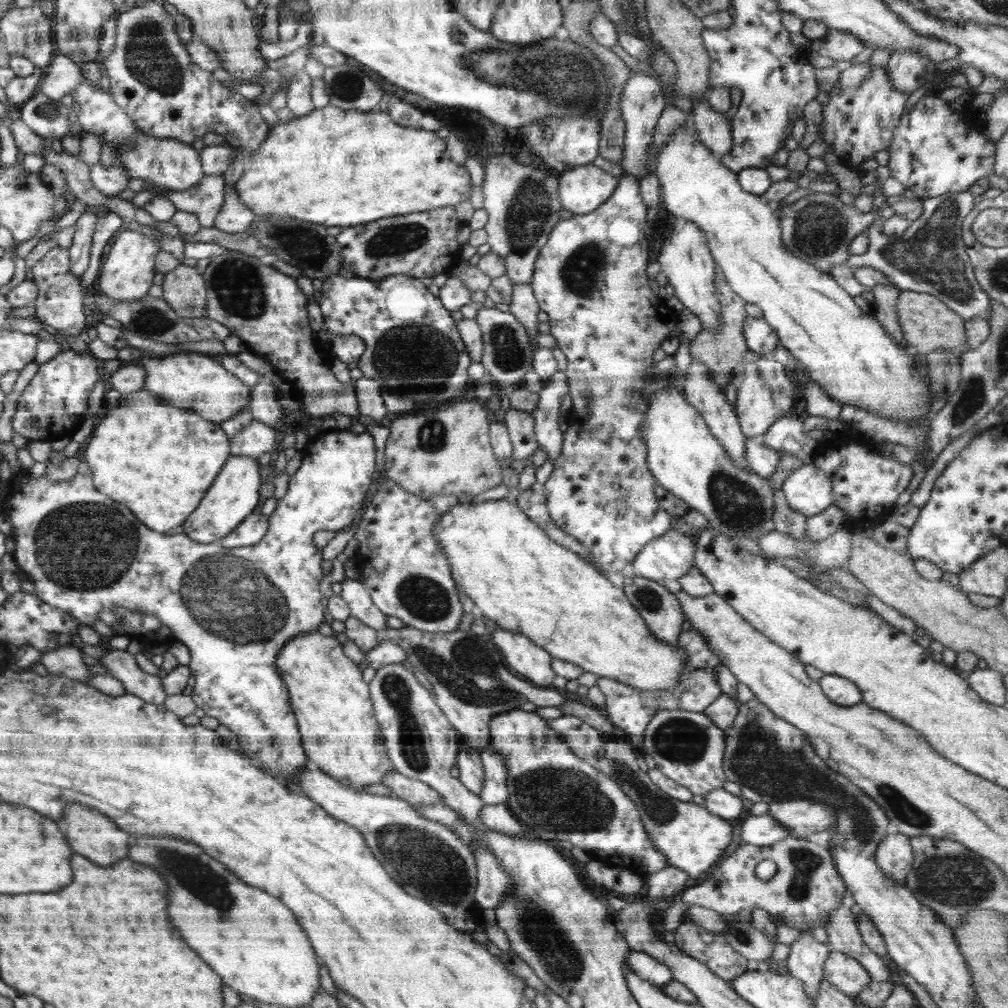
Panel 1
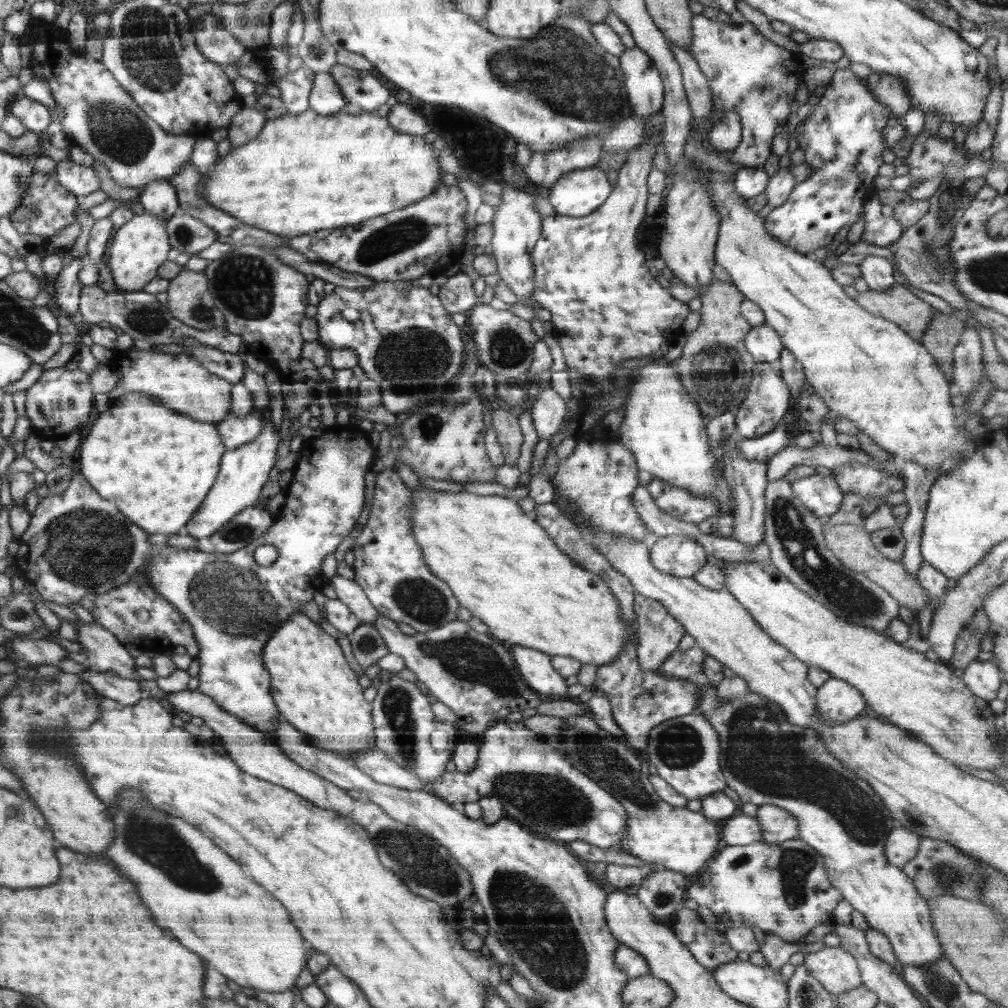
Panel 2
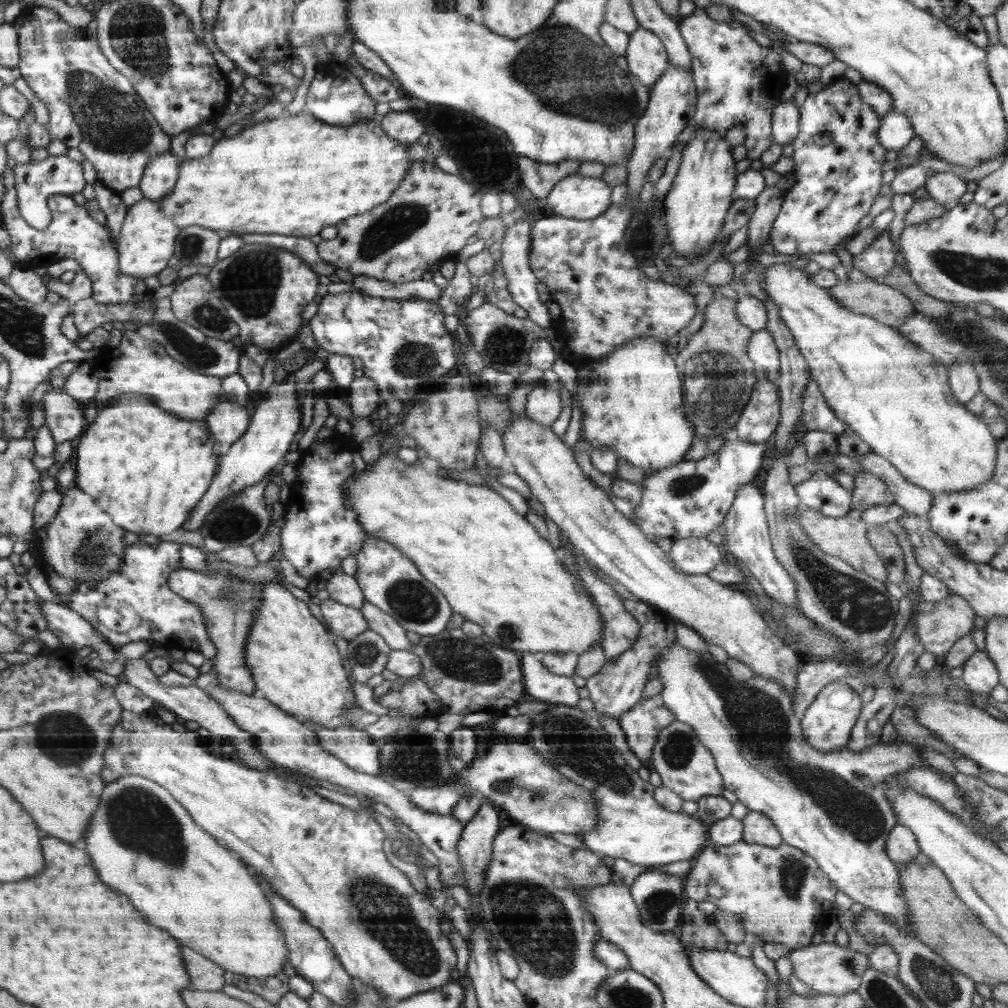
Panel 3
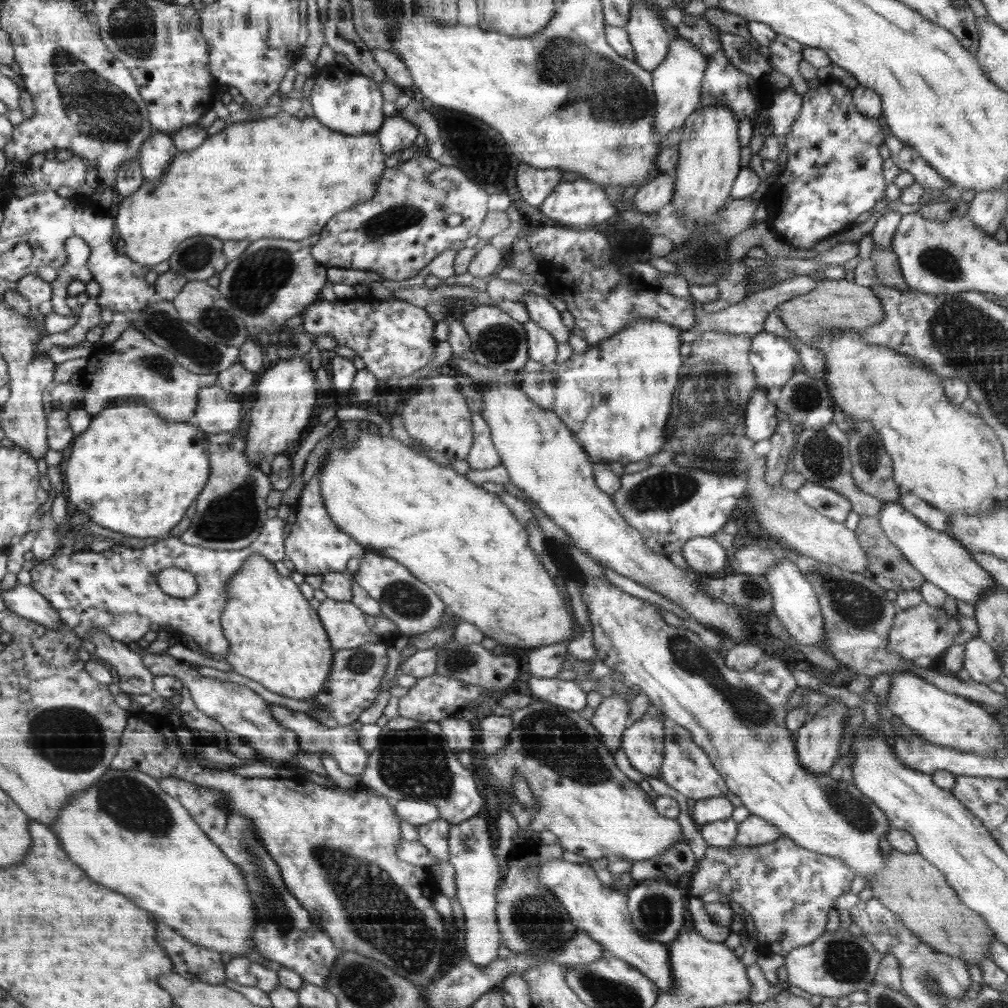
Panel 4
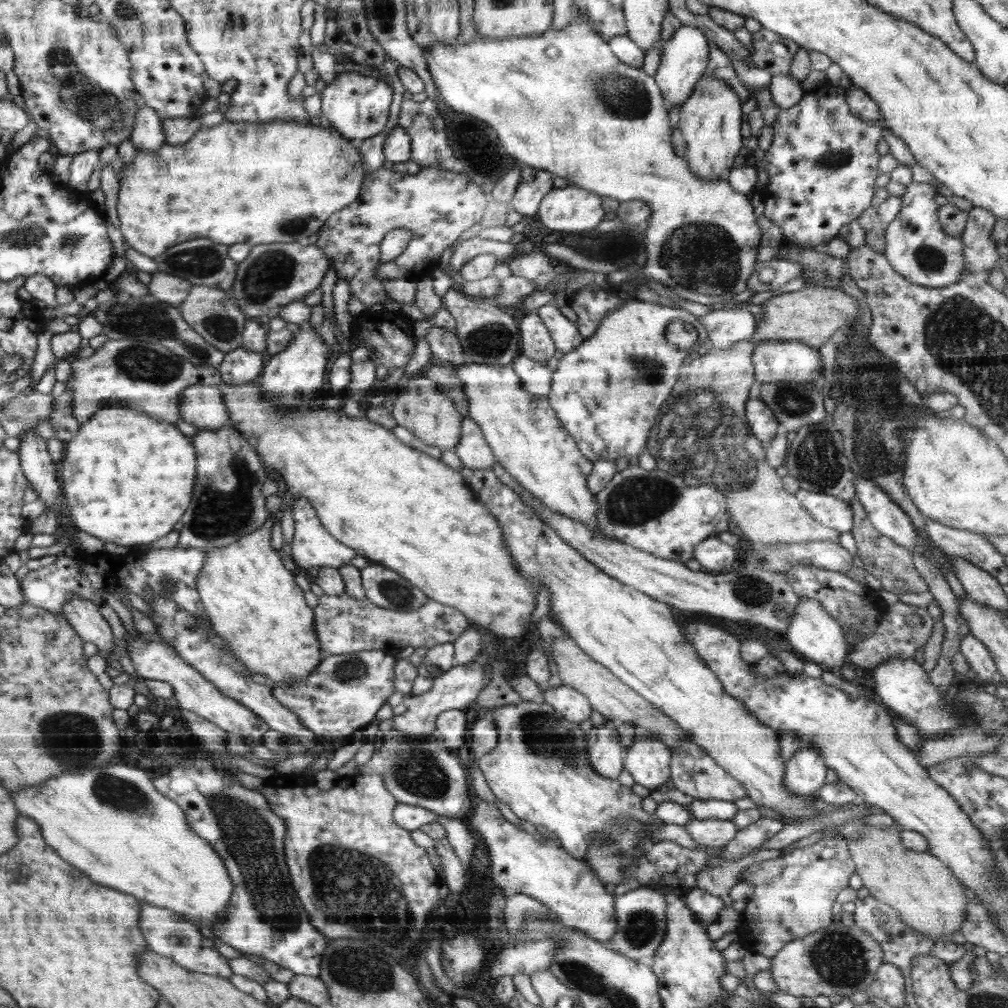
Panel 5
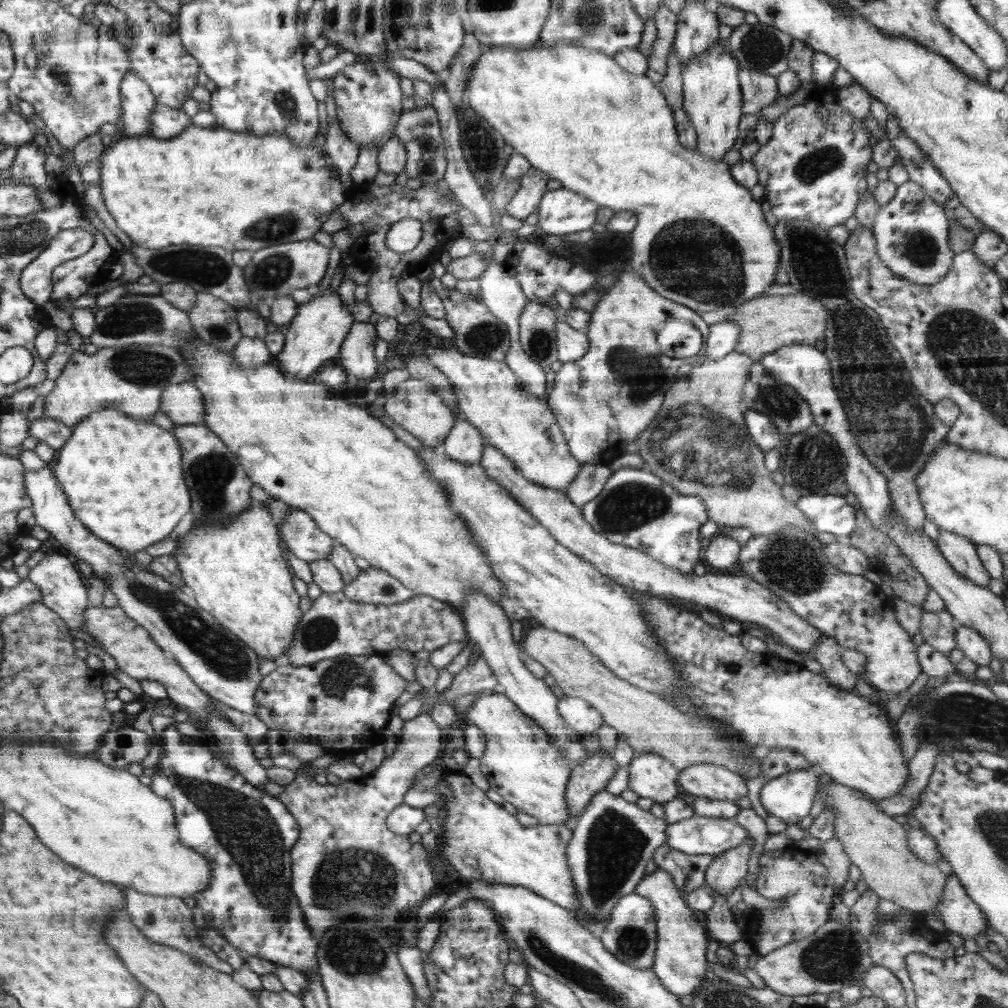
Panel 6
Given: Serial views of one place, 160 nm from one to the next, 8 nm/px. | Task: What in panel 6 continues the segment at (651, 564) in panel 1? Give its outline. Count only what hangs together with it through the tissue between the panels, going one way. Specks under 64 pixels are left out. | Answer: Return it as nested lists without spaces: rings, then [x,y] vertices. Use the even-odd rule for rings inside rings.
[[[720,535],[705,542],[703,547],[704,562],[710,568],[724,570],[732,567],[738,560],[741,546],[732,537]]]

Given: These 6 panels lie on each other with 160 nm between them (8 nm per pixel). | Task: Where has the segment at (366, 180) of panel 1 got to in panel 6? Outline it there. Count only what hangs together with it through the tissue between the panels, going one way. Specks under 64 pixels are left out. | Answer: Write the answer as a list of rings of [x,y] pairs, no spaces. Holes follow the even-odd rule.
[[[194,124],[185,128],[178,136],[170,139],[160,139],[152,135],[125,137],[118,135],[114,141],[106,147],[105,152],[96,161],[101,164],[99,184],[105,207],[116,221],[122,232],[131,238],[131,241],[146,248],[164,248],[168,244],[198,244],[198,246],[222,246],[226,250],[251,250],[266,248],[274,244],[286,244],[312,238],[332,214],[334,208],[340,206],[353,188],[347,189],[342,184],[342,179],[332,180],[330,172],[325,167],[325,158],[319,148],[310,143],[305,147],[294,144],[288,135],[272,132],[272,134],[255,135],[245,132],[234,132],[227,128],[212,126],[198,127]]]

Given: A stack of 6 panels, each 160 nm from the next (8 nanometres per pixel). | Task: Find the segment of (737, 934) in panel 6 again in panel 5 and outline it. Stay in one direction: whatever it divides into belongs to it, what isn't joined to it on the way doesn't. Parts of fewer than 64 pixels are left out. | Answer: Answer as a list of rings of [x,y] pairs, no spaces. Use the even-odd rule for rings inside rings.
[[[761,850],[750,853],[736,862],[724,862],[722,857],[710,856],[710,862],[704,866],[704,870],[698,874],[698,887],[713,896],[718,896],[726,908],[732,907],[730,892],[738,883],[741,873],[752,866],[754,862],[764,862],[764,860],[774,860],[783,851]]]

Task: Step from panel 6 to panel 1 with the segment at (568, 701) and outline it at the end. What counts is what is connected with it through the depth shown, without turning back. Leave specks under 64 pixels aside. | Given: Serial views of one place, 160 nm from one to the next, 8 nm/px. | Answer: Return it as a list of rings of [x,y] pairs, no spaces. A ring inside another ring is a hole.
[[[497,627],[491,634],[492,642],[500,649],[506,663],[533,684],[552,687],[556,673],[552,670],[553,657],[545,648],[526,640],[527,636]]]

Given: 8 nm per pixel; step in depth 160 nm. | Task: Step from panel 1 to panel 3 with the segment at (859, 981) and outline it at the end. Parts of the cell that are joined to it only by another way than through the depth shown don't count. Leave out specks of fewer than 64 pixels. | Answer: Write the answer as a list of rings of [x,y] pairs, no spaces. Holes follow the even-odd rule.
[[[836,943],[810,944],[794,949],[789,954],[796,978],[808,984],[815,994],[846,995],[856,992],[861,987],[863,972],[869,966],[868,953],[858,952],[853,948],[840,947]]]

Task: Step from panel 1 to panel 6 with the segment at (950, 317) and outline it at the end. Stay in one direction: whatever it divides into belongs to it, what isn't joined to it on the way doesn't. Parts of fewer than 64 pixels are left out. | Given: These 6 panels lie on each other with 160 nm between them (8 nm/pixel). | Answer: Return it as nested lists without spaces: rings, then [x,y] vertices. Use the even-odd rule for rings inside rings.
[[[797,293],[793,295],[768,295],[749,300],[741,304],[728,320],[735,322],[741,330],[734,351],[748,355],[752,362],[757,362],[767,354],[779,348],[794,343],[815,345],[816,342],[824,340],[825,326],[827,323],[827,308],[819,300]]]

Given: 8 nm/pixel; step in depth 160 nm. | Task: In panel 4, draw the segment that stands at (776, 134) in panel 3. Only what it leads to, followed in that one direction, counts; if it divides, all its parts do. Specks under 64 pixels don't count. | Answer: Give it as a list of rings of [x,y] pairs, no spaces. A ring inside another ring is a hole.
[[[791,86],[784,88],[771,99],[768,108],[768,124],[773,128],[773,134],[779,138],[791,131],[794,121],[801,111],[803,98]]]

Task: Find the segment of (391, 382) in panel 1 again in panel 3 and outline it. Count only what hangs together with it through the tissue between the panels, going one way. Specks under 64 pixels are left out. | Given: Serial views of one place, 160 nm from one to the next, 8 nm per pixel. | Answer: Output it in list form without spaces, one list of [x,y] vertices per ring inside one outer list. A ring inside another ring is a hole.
[[[349,291],[340,294],[328,293],[319,297],[318,312],[308,321],[316,344],[329,353],[346,356],[358,356],[362,360],[364,376],[371,378],[377,385],[382,403],[390,399],[404,402],[405,413],[412,408],[412,398],[420,392],[420,386],[426,382],[444,382],[442,376],[455,370],[458,356],[458,341],[455,334],[444,327],[444,311],[436,301],[385,299]]]

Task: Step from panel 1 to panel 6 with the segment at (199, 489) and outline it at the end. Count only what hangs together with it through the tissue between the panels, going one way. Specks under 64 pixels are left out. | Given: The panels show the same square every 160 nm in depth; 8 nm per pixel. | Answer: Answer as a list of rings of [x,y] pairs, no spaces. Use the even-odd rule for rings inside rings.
[[[108,409],[89,415],[74,426],[70,439],[57,452],[51,466],[76,518],[98,538],[133,554],[166,538],[190,510],[190,494],[184,490],[180,460],[180,446],[173,432],[162,430],[151,421],[140,422],[140,419]]]

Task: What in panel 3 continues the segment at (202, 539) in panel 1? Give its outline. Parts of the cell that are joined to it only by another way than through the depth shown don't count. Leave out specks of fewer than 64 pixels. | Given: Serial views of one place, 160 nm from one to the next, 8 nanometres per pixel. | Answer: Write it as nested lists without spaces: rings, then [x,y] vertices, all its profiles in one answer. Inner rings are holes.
[[[292,375],[287,376],[284,382],[274,382],[266,391],[265,400],[253,408],[254,417],[245,435],[237,443],[226,446],[222,452],[221,467],[218,469],[217,478],[213,480],[209,491],[201,498],[197,507],[194,508],[193,515],[190,515],[186,530],[198,530],[205,524],[210,513],[222,504],[227,498],[234,496],[252,484],[258,484],[262,478],[272,470],[288,452],[291,444],[295,441],[295,435],[301,426],[301,407],[298,402],[295,382]]]

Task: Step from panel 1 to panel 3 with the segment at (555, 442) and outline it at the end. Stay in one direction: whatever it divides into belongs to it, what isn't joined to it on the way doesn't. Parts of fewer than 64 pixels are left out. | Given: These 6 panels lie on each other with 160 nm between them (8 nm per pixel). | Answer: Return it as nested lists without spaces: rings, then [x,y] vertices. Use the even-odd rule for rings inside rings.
[[[543,383],[536,385],[526,398],[526,417],[532,421],[552,427],[562,411],[562,398]]]

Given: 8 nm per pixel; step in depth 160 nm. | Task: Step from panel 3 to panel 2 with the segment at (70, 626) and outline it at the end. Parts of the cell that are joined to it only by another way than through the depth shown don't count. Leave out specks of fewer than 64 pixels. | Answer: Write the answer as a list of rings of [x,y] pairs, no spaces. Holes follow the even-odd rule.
[[[96,622],[74,623],[79,639],[76,642],[84,648],[88,661],[86,669],[94,672],[114,672],[122,678],[139,680],[136,674],[135,658],[132,658],[121,643],[109,630]]]

